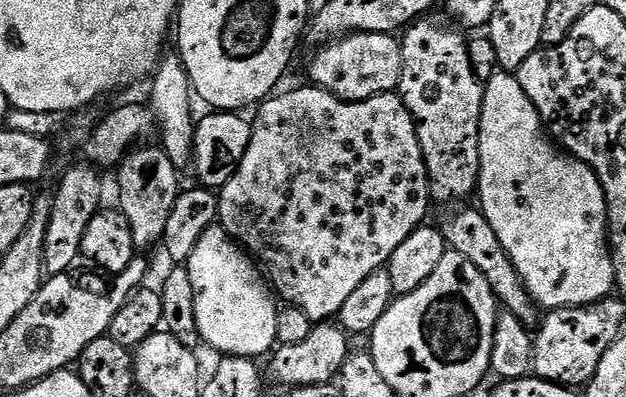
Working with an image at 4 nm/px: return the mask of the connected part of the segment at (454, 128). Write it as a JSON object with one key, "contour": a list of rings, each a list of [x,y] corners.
{"contour":[[[420,18],[402,33],[403,69],[397,94],[405,102],[409,114],[415,120],[415,129],[421,142],[421,150],[427,167],[427,177],[431,179],[431,194],[436,201],[447,204],[462,196],[476,195],[481,170],[481,110],[483,109],[484,81],[479,81],[475,64],[471,61],[471,48],[464,33],[457,30],[454,23],[443,20]]]}

